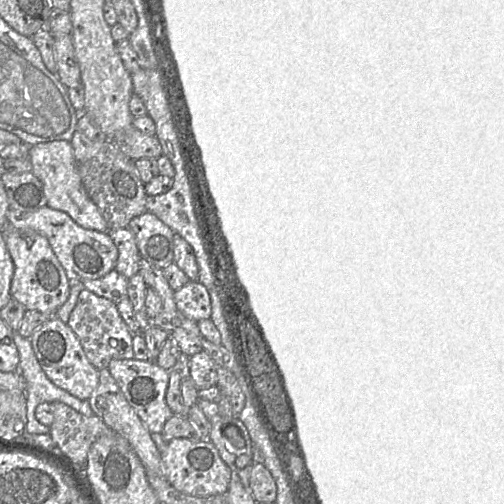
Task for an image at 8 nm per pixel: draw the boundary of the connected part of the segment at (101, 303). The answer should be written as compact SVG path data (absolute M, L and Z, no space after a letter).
M84 289L67 322L78 337L89 362L98 370L107 369L112 360L133 359L133 333L120 316L116 303Z

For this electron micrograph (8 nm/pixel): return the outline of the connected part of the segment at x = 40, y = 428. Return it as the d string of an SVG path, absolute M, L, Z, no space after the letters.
M13 331L13 339L19 353L18 372L26 381L26 432L30 434L49 433L49 426L40 423L35 416L36 407L41 403L58 401L85 416L94 415L88 400L74 397L49 380L34 354L30 338L24 338L17 331Z

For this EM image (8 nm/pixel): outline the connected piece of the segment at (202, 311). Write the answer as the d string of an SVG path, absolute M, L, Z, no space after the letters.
M189 280L174 292L177 309L187 318L199 322L211 316L210 296L206 287Z

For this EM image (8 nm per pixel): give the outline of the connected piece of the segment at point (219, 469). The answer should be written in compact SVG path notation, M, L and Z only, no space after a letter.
M186 438L172 439L168 442L166 450L161 453L161 460L166 480L184 494L208 497L226 494L228 490L231 471L209 439L199 441Z

